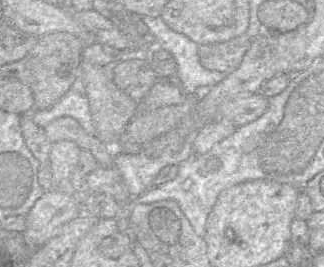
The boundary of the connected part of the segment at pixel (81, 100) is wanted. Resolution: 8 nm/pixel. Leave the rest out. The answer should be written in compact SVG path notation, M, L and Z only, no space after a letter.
M71 89L46 110L34 109L30 117L40 128L44 128L51 121L59 117L71 117L78 122L81 128L89 135L95 136L96 129L91 117L90 105L86 95L78 94Z

